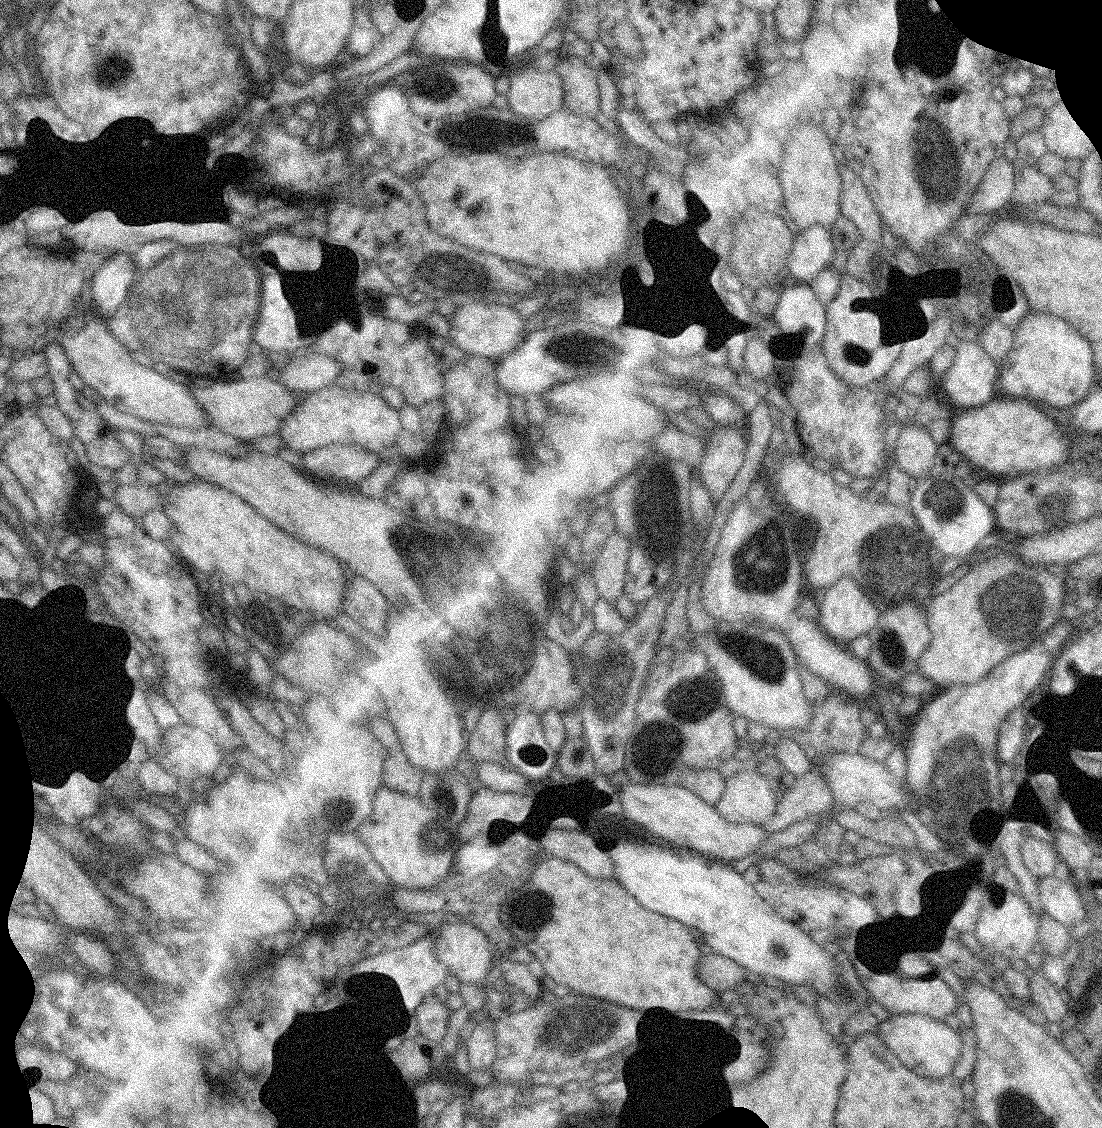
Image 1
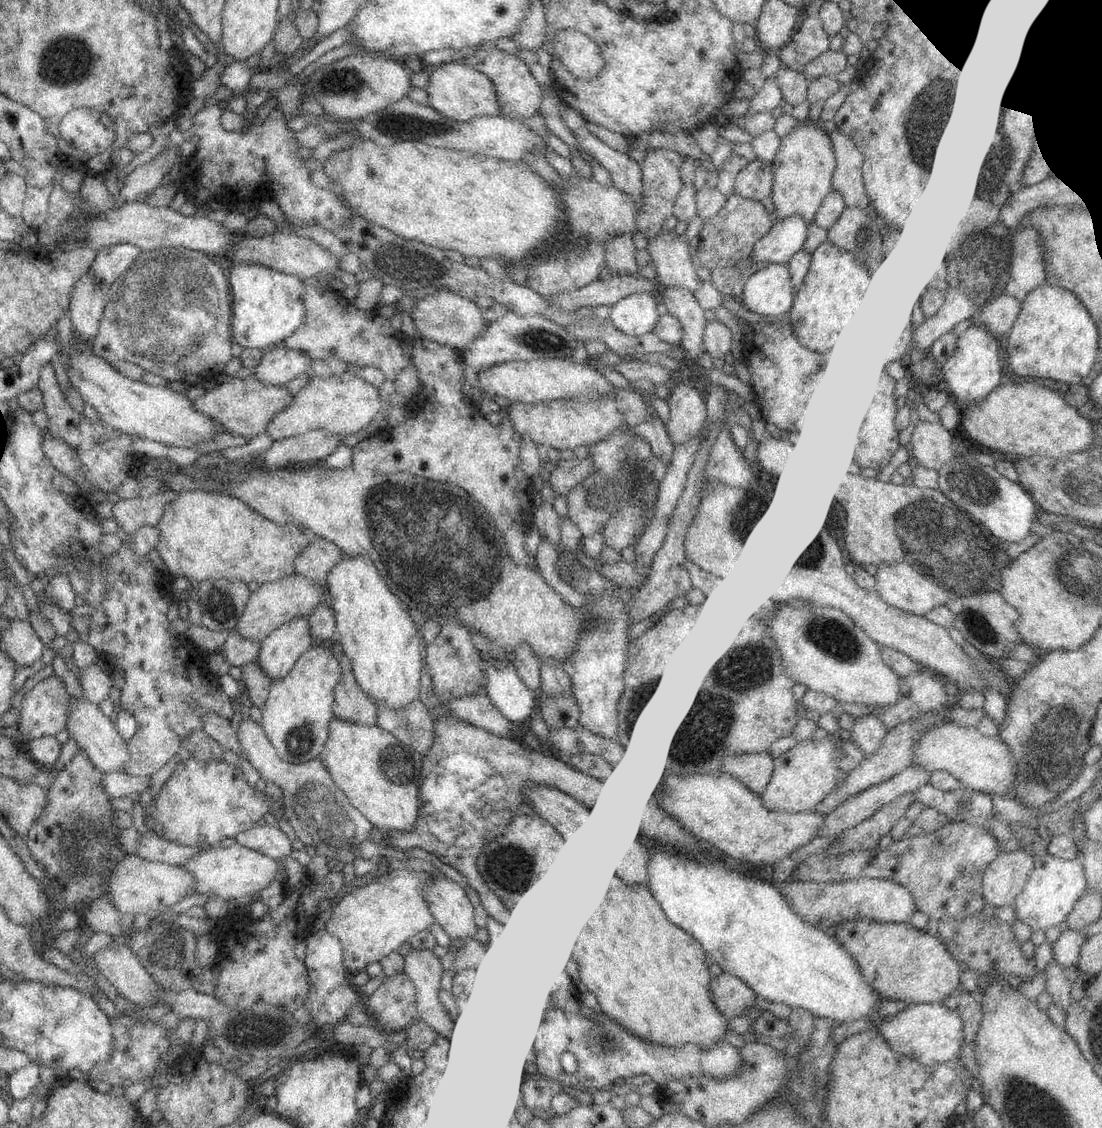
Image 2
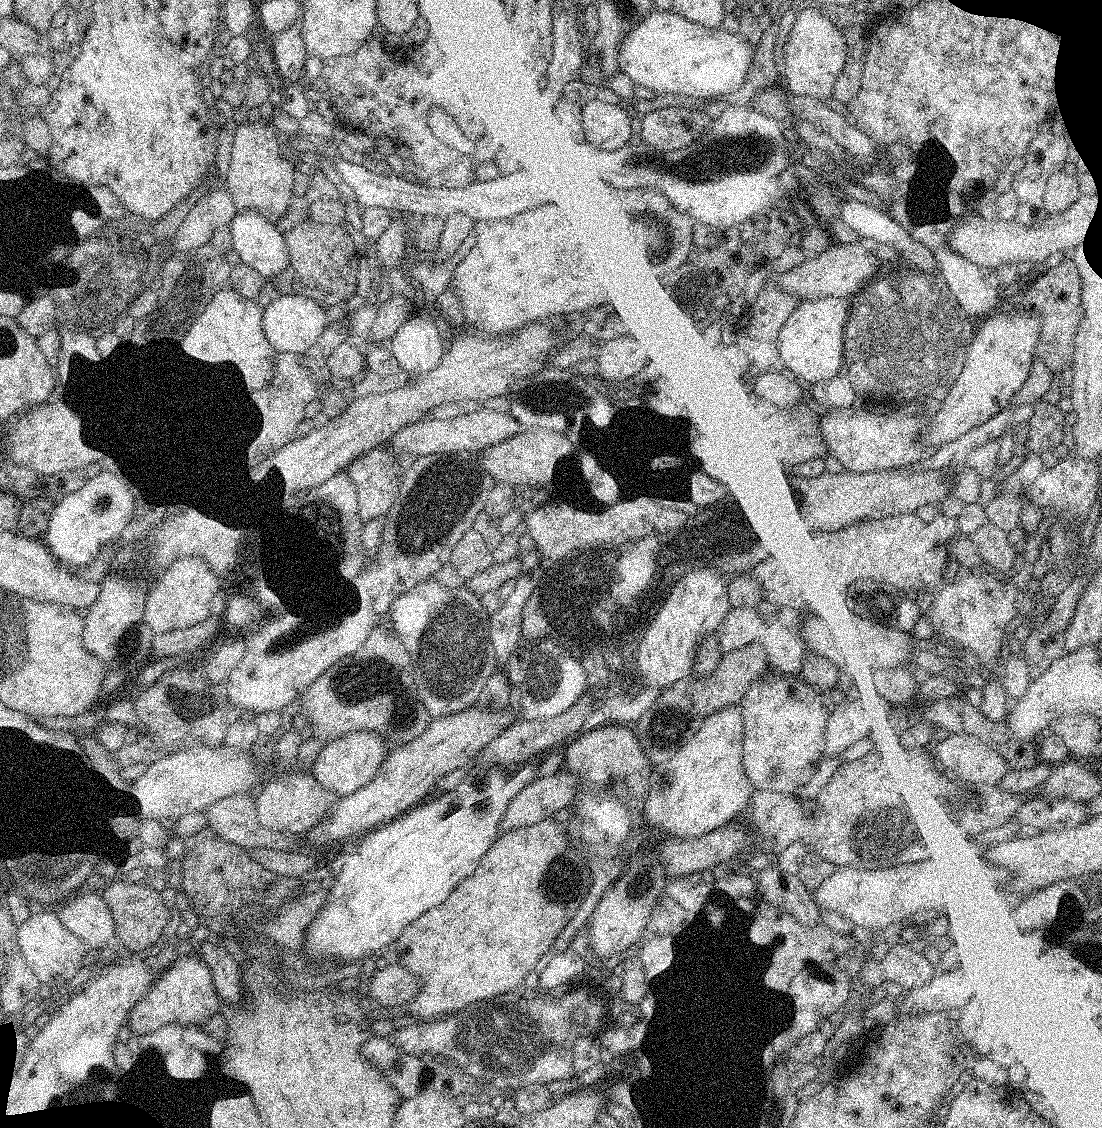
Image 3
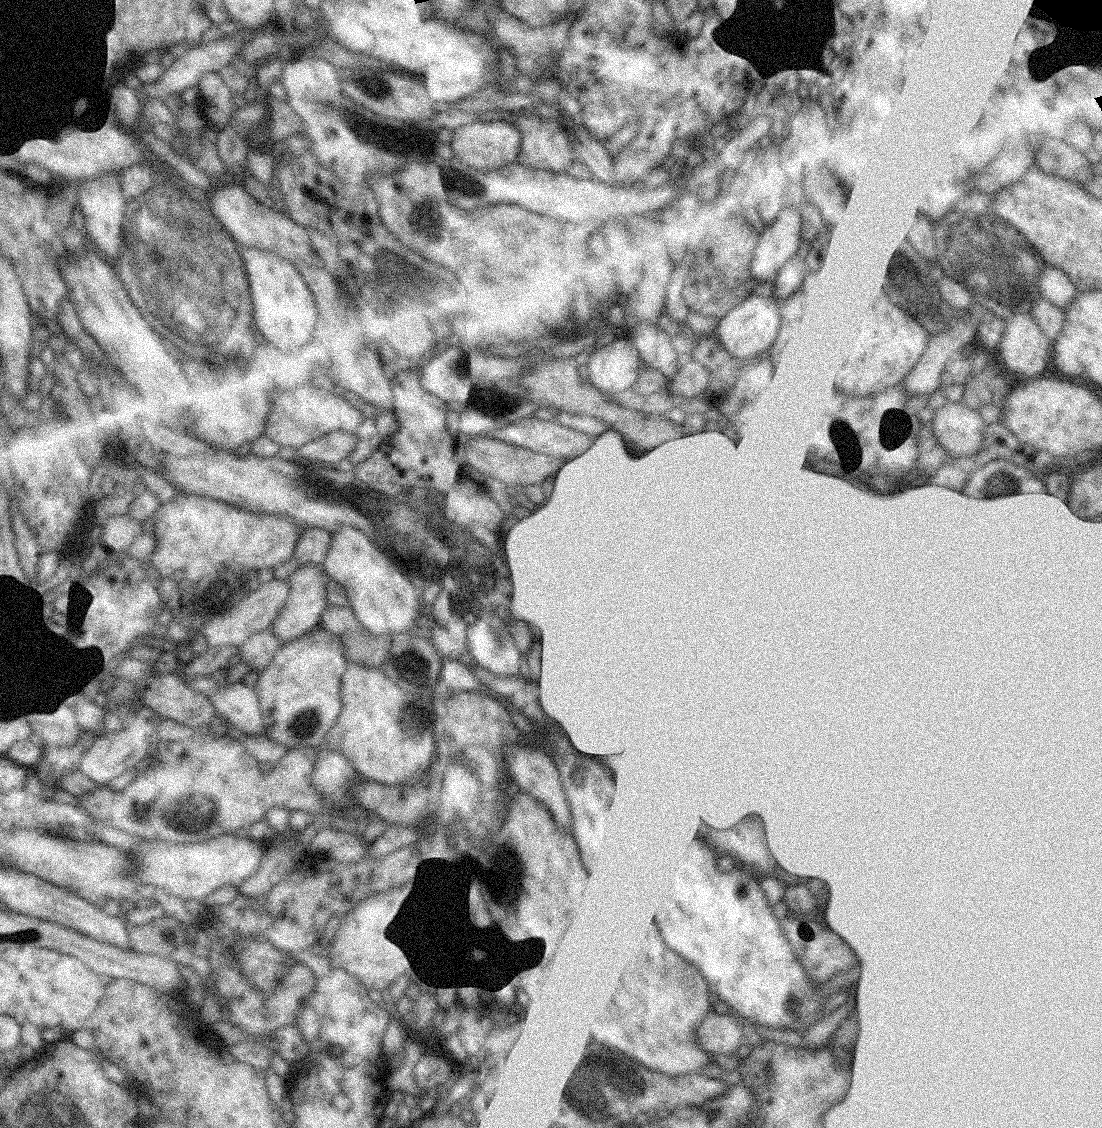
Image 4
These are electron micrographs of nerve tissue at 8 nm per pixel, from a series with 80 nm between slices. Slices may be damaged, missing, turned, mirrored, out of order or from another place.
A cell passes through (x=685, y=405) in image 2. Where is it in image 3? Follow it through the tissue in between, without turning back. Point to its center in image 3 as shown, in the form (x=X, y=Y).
(x=379, y=474)

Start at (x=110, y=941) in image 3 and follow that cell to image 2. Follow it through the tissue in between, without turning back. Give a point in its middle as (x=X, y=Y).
(x=1002, y=877)

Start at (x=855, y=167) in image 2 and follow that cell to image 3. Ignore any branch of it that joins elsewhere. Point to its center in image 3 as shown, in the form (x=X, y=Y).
(x=197, y=229)

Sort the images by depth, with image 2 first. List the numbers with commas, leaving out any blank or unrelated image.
2, 1, 4, 3

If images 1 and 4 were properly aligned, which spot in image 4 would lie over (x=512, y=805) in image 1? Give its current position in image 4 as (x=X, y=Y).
(x=489, y=714)

